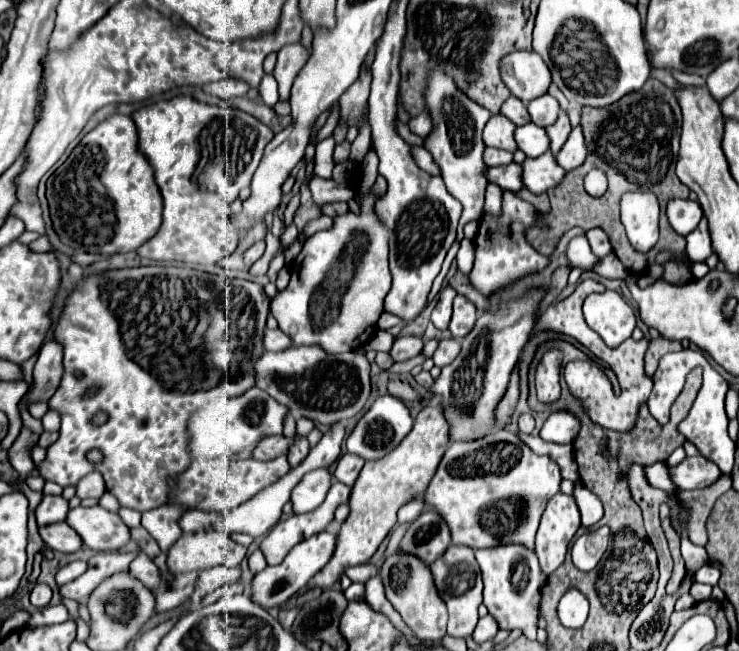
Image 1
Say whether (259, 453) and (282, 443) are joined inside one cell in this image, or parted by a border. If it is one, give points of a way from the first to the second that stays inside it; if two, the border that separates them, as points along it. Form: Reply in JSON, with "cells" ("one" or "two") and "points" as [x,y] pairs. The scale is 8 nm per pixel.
{"cells":"one","points":[[263,457]]}

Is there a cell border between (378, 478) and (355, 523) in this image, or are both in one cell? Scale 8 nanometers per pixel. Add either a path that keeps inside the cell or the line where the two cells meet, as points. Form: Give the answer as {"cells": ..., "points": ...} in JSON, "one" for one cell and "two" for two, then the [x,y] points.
{"cells":"one","points":[[361,501]]}

